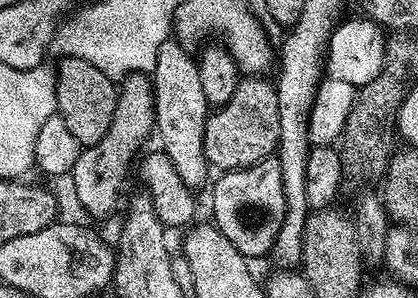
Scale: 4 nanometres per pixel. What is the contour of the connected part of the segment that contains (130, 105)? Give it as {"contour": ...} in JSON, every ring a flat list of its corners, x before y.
{"contour":[[129,74,121,79,116,112,104,140,100,144,83,149,72,171,74,178,74,198,94,218,110,214,118,206,118,193,122,181,130,168,130,161,139,157,138,149,155,133,154,88,151,79,145,74]]}

